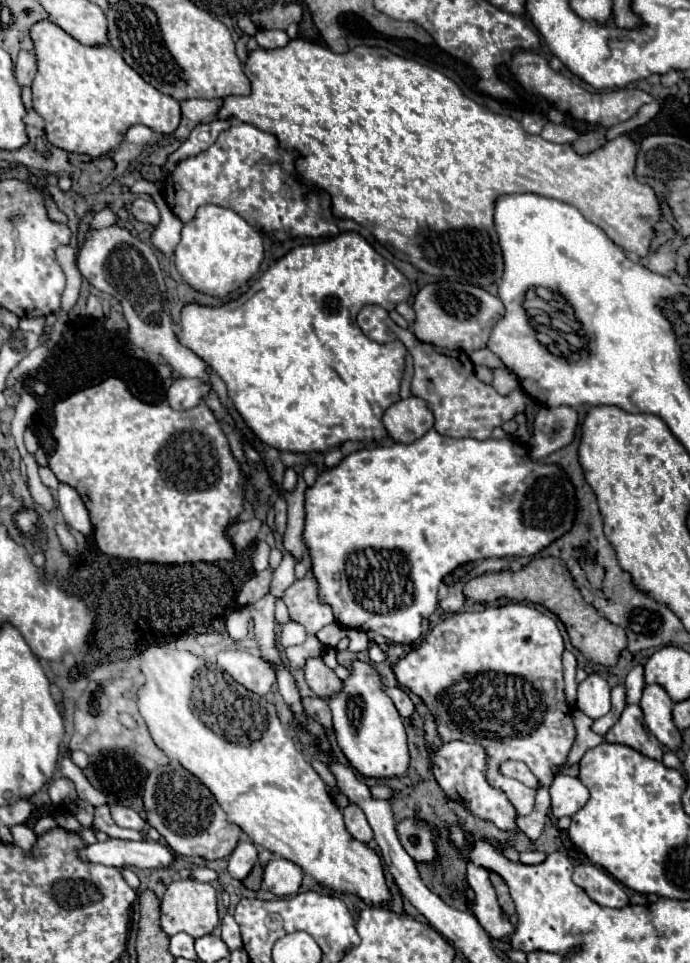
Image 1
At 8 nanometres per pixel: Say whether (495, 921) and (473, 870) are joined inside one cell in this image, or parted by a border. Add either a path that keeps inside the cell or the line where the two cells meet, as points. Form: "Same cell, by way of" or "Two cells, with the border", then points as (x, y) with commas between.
Same cell, by way of (496, 912), (480, 881)

